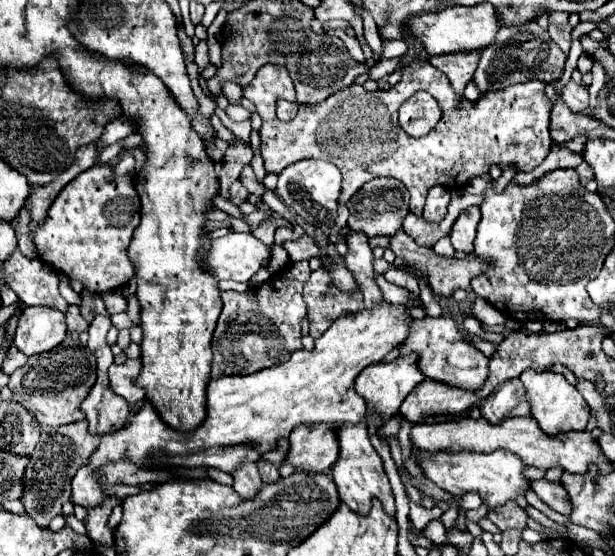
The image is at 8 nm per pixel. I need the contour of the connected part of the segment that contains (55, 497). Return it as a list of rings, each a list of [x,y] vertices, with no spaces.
[[[76,421],[76,425],[62,425],[52,431],[44,431],[40,441],[28,459],[24,471],[24,491],[22,491],[22,505],[26,507],[28,515],[38,525],[48,525],[52,517],[62,513],[62,505],[70,501],[70,481],[80,467],[88,463],[96,447],[100,445],[100,437],[88,433],[88,425],[84,421]]]

